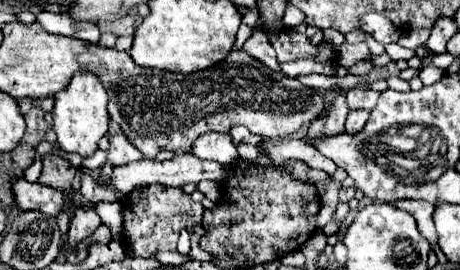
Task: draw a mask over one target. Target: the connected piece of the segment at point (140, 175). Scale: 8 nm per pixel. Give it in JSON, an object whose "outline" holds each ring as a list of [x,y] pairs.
{"outline":[[[177,154],[173,156],[173,160],[165,160],[165,162],[157,162],[157,160],[139,160],[139,162],[131,162],[127,166],[119,166],[113,168],[113,178],[111,184],[123,192],[129,194],[131,190],[137,190],[139,186],[149,186],[149,184],[163,184],[163,186],[185,186],[189,182],[199,184],[201,180],[215,180],[215,182],[225,182],[229,176],[229,170],[223,168],[219,162],[211,162],[211,160],[203,160],[197,158],[195,154]]]}

